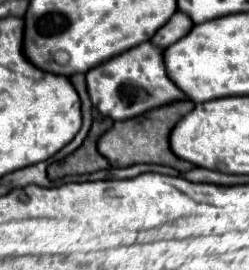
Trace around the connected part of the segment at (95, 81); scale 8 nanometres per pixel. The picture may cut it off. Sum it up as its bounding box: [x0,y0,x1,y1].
[86,42,186,120]

